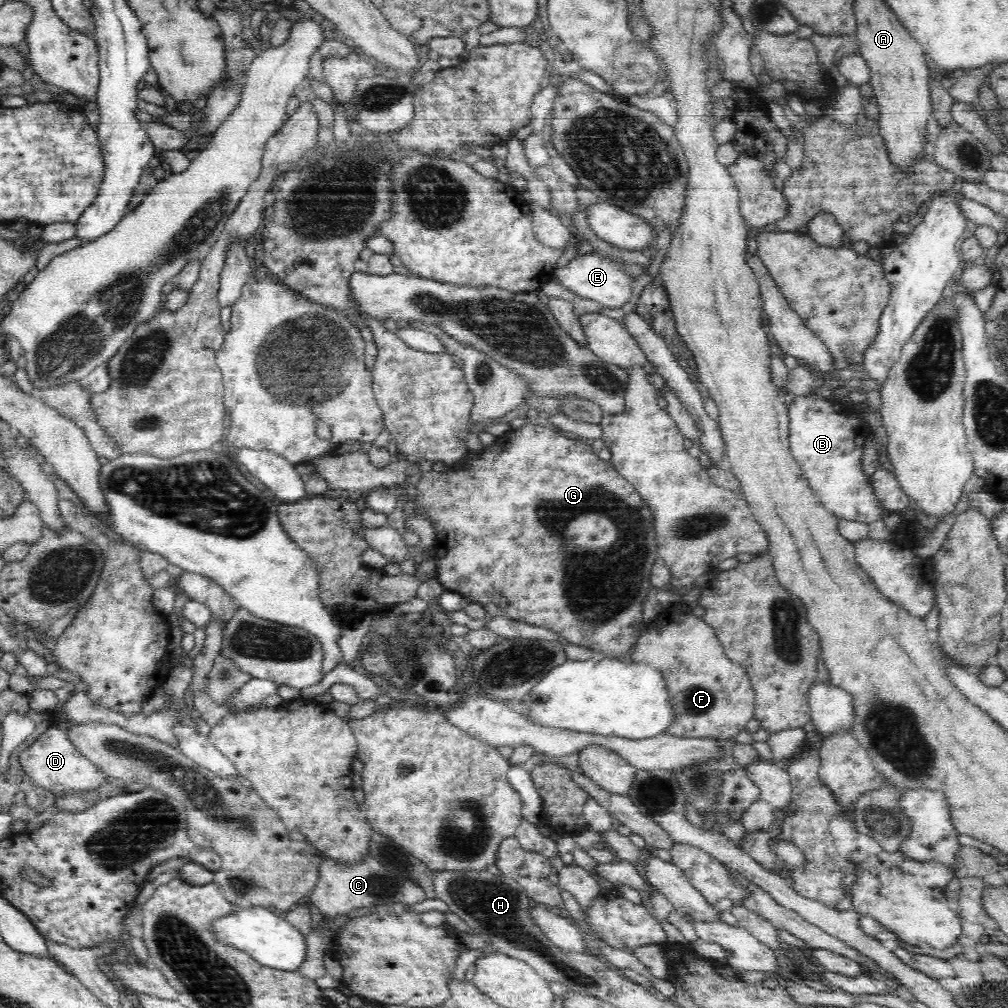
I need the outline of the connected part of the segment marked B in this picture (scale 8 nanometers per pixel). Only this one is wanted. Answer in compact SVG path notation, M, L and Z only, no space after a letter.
M795 396L789 404L790 451L802 468L826 510L840 520L869 525L882 519L882 501L876 497L871 478L864 474L862 456L870 429L860 416L846 404L834 400Z

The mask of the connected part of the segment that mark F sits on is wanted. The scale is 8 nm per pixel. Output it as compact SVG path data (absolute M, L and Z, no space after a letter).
M682 600L674 602L672 606L662 609L656 620L647 626L636 641L635 647L629 655L630 661L642 662L644 665L654 664L660 668L662 676L670 684L672 705L678 714L676 722L666 730L670 734L685 736L686 738L714 738L732 739L750 722L755 713L755 692L751 680L742 666L732 662L725 653L724 647L717 639L717 633L710 623L705 622L702 614L694 614L695 604L688 604Z

